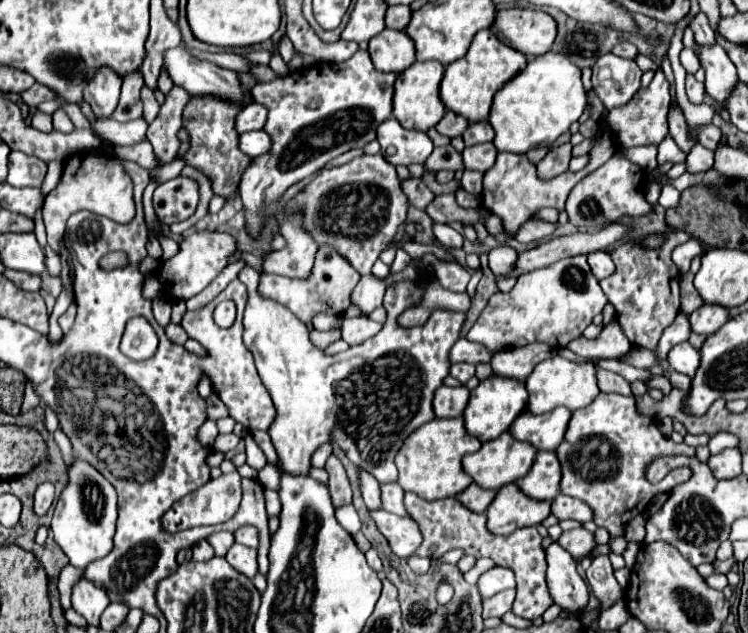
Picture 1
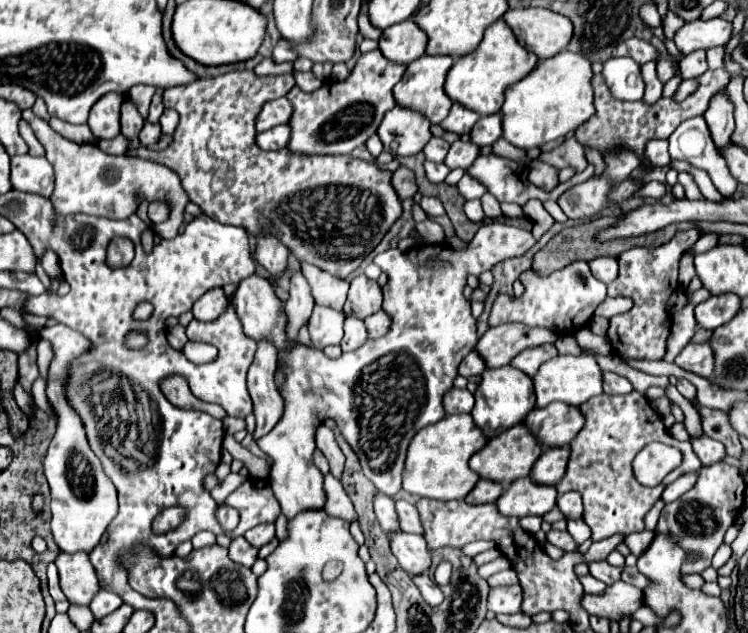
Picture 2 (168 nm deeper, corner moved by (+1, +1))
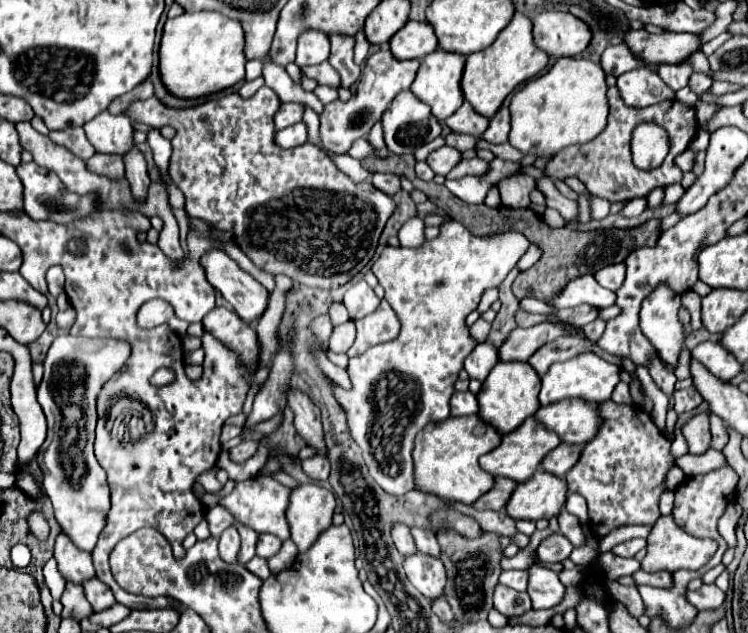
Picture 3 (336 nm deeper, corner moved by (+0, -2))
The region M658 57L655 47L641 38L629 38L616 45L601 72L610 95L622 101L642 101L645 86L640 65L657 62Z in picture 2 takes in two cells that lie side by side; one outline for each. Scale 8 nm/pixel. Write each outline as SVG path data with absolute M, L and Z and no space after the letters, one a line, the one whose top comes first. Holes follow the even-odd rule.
M629 38L623 40L619 45L616 45L612 57L628 57L632 58L638 65L645 64L645 62L655 61L659 57L658 51L652 44L641 38Z
M610 57L603 65L601 76L612 97L622 101L642 101L645 86L637 62L628 57Z

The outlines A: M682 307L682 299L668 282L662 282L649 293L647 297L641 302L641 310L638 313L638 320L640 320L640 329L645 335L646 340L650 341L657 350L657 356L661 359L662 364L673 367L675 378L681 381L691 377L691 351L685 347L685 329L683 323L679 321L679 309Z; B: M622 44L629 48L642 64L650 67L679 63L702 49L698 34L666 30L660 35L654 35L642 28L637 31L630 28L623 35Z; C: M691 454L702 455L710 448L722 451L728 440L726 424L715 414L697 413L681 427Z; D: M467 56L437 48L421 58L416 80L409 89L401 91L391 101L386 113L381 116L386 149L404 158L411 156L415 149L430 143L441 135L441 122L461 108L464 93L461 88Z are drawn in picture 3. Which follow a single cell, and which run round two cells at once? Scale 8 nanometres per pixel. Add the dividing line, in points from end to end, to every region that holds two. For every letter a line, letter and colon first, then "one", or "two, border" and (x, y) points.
A: two, border (684, 346), (678, 355), (674, 370)
B: one
C: two, border (710, 414), (709, 431), (710, 447)
D: two, border (410, 88), (430, 108), (432, 114), (440, 122)

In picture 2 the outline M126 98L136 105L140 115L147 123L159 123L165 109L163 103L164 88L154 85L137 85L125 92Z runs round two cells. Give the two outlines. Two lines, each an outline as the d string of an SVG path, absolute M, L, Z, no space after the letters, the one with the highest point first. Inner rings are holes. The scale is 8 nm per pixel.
M137 85L125 92L126 98L136 105L138 112L144 118L148 118L149 107L155 92L154 85Z
M155 87L155 92L152 97L152 101L149 107L148 118L145 118L147 123L159 123L160 115L165 109L163 103L164 88Z

